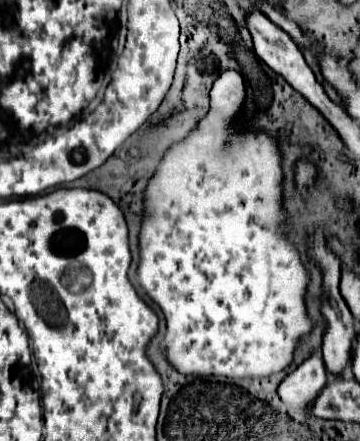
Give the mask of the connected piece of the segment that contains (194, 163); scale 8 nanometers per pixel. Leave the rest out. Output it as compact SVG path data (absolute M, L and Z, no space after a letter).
M234 69L222 71L222 75L214 81L210 91L210 113L206 119L198 123L198 127L178 145L172 145L164 155L162 163L156 169L156 175L150 179L146 189L146 211L148 217L144 219L142 233L140 233L140 265L138 265L138 281L146 289L146 293L162 307L168 323L166 335L166 357L168 361L182 373L198 373L198 375L218 375L218 377L268 377L292 363L294 347L298 339L312 329L312 323L306 315L304 293L308 285L308 273L300 263L300 257L290 241L278 229L278 223L284 219L280 207L280 183L282 183L282 169L280 157L276 149L276 141L266 133L250 133L242 131L240 125L232 127L234 117L240 113L244 101L244 79Z

